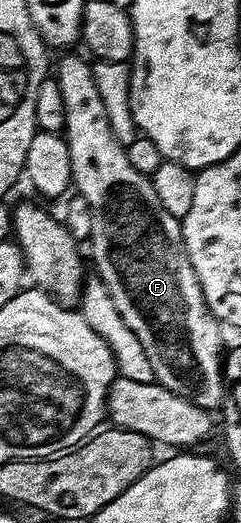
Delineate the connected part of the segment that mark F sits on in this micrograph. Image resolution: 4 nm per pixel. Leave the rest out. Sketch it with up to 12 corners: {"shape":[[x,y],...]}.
{"shape":[[60,61],[98,278],[155,382],[214,412],[224,328],[90,62]]}

